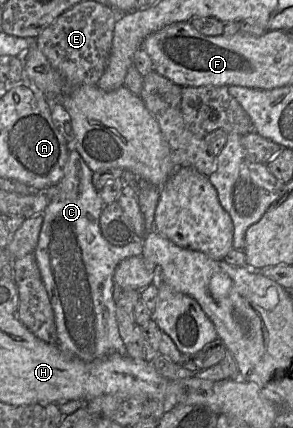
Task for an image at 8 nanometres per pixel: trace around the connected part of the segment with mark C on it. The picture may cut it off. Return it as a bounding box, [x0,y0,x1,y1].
[34,149,143,362]

